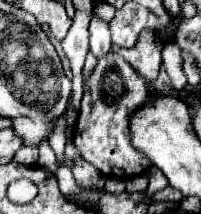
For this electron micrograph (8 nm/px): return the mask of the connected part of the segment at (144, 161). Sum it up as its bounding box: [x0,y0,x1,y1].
[72,49,152,179]

